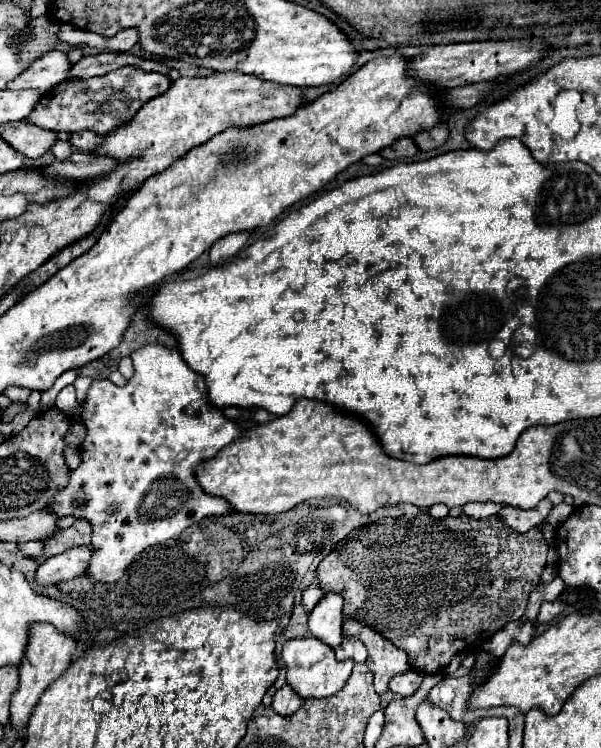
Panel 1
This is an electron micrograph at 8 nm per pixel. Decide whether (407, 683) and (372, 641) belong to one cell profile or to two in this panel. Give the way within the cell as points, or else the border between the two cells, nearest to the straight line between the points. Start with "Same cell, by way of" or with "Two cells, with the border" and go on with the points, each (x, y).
Two cells, with the border (389, 689), (389, 683), (392, 681), (392, 678), (408, 673), (411, 669)

